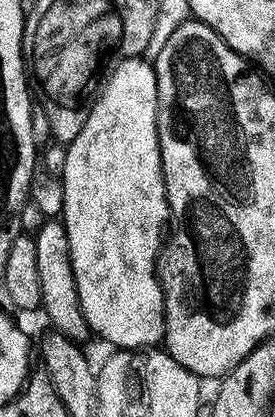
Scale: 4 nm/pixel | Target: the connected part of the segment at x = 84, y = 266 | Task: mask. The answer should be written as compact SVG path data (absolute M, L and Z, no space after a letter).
M129 55L118 60L113 72L105 78L105 84L101 86L101 91L97 95L95 107L91 111L87 123L83 123L83 131L79 131L77 138L66 148L66 167L63 168L60 180L63 191L60 216L64 220L67 231L67 243L71 251L71 267L79 303L83 307L83 315L87 319L90 330L96 336L98 333L103 340L110 341L118 350L137 351L137 349L141 349L141 351L145 351L156 346L165 335L165 291L159 280L159 269L157 273L157 252L161 249L161 236L164 233L166 236L171 218L165 194L165 180L161 174L161 152L157 138L157 71L144 56Z

